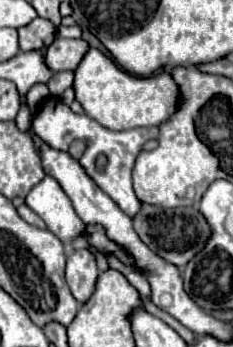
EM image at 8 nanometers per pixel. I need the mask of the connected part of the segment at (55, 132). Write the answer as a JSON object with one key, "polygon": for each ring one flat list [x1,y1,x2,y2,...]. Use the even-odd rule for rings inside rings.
{"polygon":[[50,97,42,107,40,111,34,115,32,119,32,131,46,143,50,145,52,149,60,149,60,151,66,151,68,145,74,141,74,139,84,139,88,143,88,149,84,151,82,159,80,159,80,165,82,169,86,171,86,175,128,215,128,217,134,217,142,203,138,201,138,197,134,195,134,189,132,189,132,177,130,177,130,171,134,167,134,161,138,157,138,153,142,151,142,145,148,141,148,139,156,139,158,137,158,127,142,127,142,129,130,129,125,131,110,131,106,127,102,127,98,121,90,119,88,115,76,115,70,111,68,105,64,105,60,99,56,97],[104,153,108,157,108,167,104,173,96,171,96,157]]}

